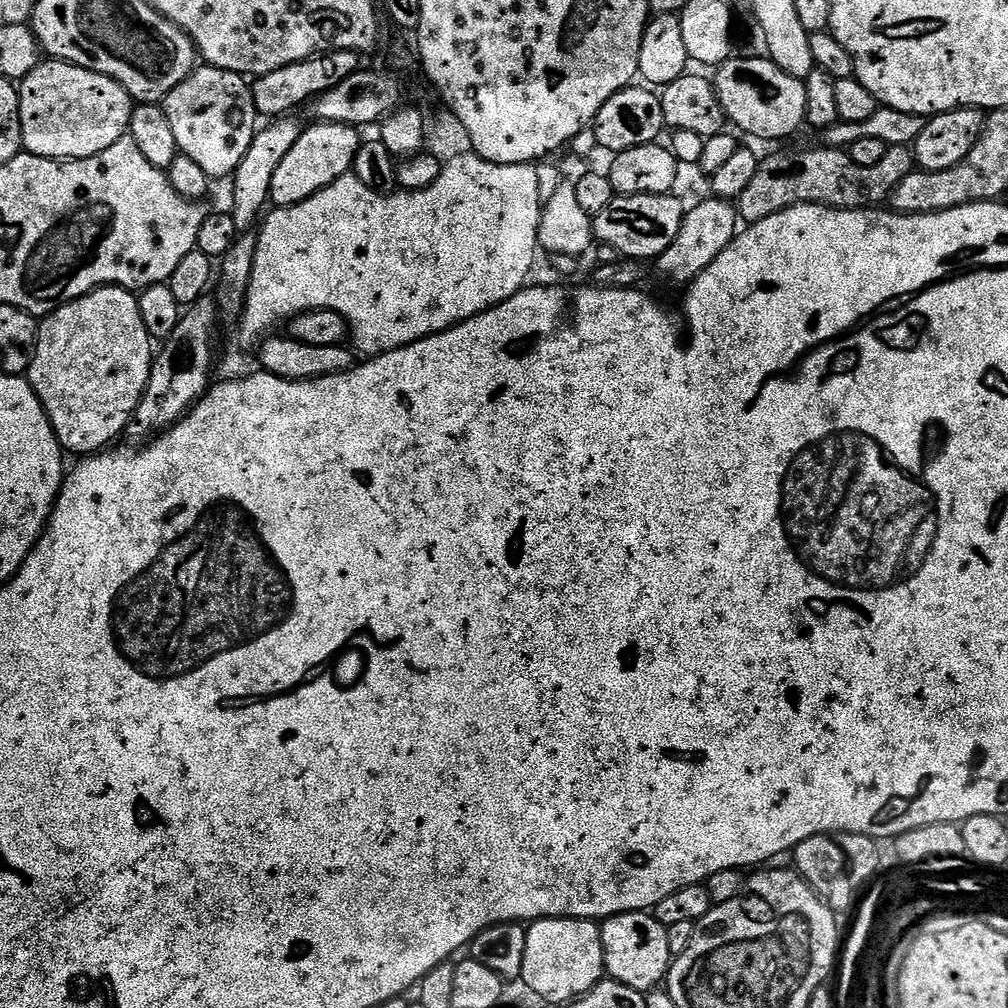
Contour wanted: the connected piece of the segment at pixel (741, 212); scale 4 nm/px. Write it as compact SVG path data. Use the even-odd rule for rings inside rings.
M896 146L872 167L858 167L848 157L847 151L838 148L821 147L821 152L800 152L797 156L788 156L785 160L768 160L759 165L746 190L738 198L738 216L745 225L762 222L762 218L770 218L770 214L778 214L796 204L818 204L827 208L858 209L870 203L884 201L896 187L901 176L910 168L910 156L903 147Z

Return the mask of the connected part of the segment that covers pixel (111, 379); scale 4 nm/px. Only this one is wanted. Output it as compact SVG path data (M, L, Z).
M98 288L63 304L39 321L36 346L32 349L32 363L28 366L26 379L36 391L65 453L77 452L80 458L99 453L131 424L132 413L136 411L140 396L148 387L148 378L154 371L152 344L153 337L148 335L142 322L140 301L127 288Z

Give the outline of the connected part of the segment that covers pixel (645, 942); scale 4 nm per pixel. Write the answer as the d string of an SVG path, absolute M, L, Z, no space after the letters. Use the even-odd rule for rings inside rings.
M651 911L623 912L617 916L607 917L600 924L605 973L620 984L630 986L635 992L647 994L659 989L665 983L669 967L674 959L674 953L668 941L668 934L669 929L665 925L659 924Z

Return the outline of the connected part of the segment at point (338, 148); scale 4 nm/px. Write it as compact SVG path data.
M313 123L313 128L305 127L299 138L290 146L290 154L278 162L278 170L270 178L269 201L284 210L295 209L298 202L306 202L318 190L332 187L338 178L349 175L356 163L356 151L360 149L362 137L350 124Z

